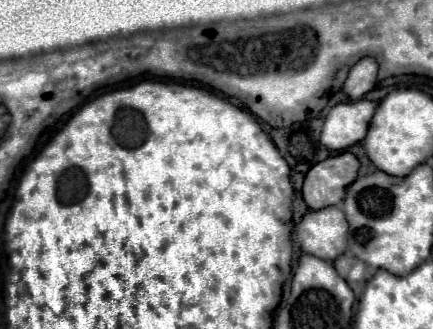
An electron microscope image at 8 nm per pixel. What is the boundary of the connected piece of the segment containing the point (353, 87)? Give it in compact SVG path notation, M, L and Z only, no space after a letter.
M362 58L356 62L342 86L342 90L348 94L350 100L360 100L366 92L374 88L378 80L378 64L374 58Z

